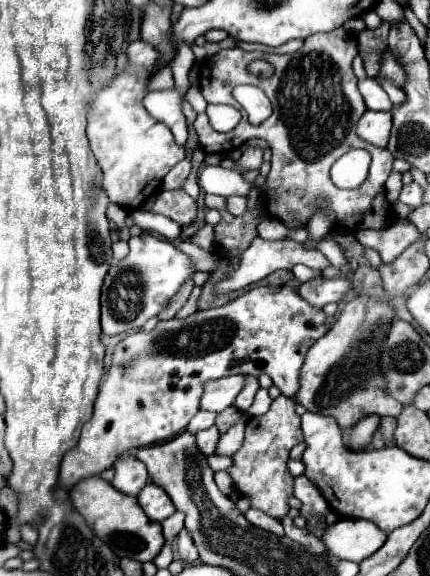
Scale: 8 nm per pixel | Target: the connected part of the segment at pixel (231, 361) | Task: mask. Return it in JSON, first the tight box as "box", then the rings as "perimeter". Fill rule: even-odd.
{"box":[57,285,331,489],"perimeter":[[[263,285],[247,291],[245,295],[219,309],[197,311],[187,319],[159,321],[157,327],[149,333],[137,331],[127,335],[117,343],[109,375],[99,385],[99,397],[95,401],[93,417],[83,425],[79,443],[69,453],[65,453],[61,461],[57,487],[67,489],[85,477],[103,473],[105,469],[113,467],[119,455],[127,451],[157,445],[177,437],[181,431],[185,431],[187,423],[199,411],[199,397],[203,391],[201,385],[209,379],[221,379],[239,373],[259,377],[261,373],[267,373],[285,397],[293,397],[299,389],[299,369],[303,365],[305,353],[329,329],[331,325],[325,311],[311,307],[299,295],[299,291],[287,285]]]}

